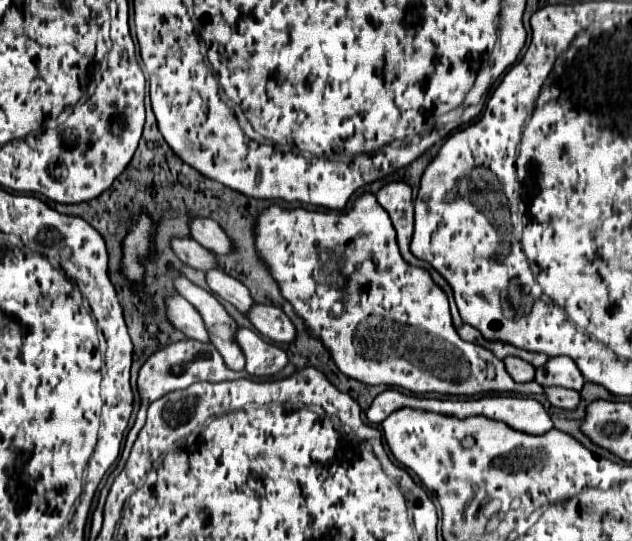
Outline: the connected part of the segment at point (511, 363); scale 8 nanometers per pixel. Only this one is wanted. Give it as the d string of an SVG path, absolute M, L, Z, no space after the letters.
M506 357L504 359L504 367L506 371L510 373L510 377L518 383L524 383L524 381L532 381L534 379L534 367L518 357Z

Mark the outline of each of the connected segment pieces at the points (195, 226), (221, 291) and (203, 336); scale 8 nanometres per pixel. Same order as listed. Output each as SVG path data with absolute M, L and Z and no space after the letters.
M206 217L190 219L190 237L214 253L230 253L232 249L232 241L226 237L220 225Z
M220 267L206 271L206 283L214 295L232 303L240 313L246 313L254 305L248 287L242 285L238 279L234 279Z
M180 295L166 297L166 317L172 327L182 331L186 337L196 341L210 341L208 331L202 323L202 317L198 311Z

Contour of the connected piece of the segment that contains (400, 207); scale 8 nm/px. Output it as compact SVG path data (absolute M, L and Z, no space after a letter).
M404 181L386 183L378 193L378 203L390 213L394 229L398 233L398 245L402 257L412 265L422 265L410 253L410 239L414 229L414 205L412 205L412 187Z

